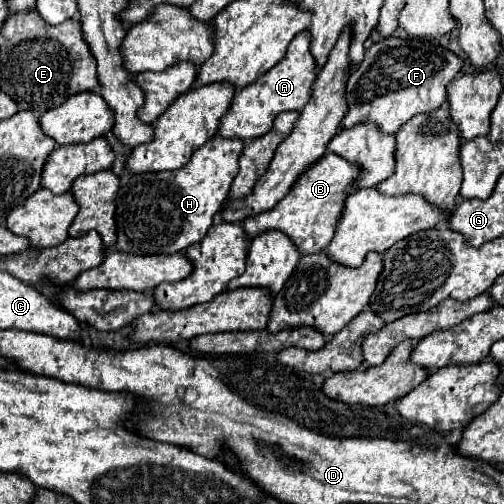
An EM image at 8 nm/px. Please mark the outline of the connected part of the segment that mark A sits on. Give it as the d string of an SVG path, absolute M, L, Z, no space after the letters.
M304 30L298 36L294 36L294 40L288 46L286 56L276 66L272 66L254 84L238 90L228 112L222 116L218 136L254 140L270 132L272 122L280 112L300 112L310 98L310 86L318 74L308 46L310 46L310 36Z

